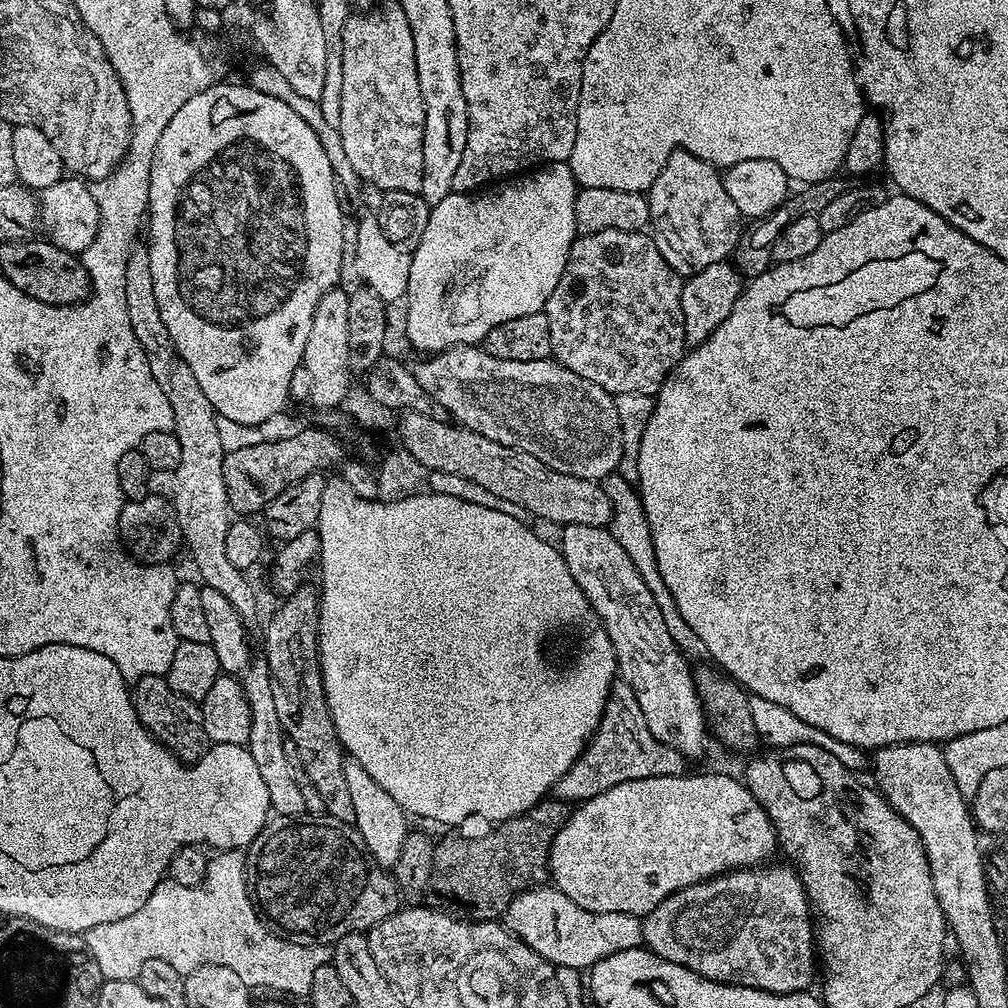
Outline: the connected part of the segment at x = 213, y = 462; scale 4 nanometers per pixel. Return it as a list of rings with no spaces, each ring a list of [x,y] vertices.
[[[144,242],[133,244],[130,258],[126,262],[126,311],[130,313],[130,330],[134,330],[134,338],[138,338],[146,354],[146,362],[150,362],[150,374],[154,374],[158,386],[162,386],[162,394],[166,394],[170,401],[170,410],[174,410],[172,431],[176,433],[178,446],[182,446],[182,458],[178,458],[178,466],[171,477],[170,499],[178,518],[183,547],[186,552],[188,548],[192,555],[192,564],[201,576],[199,579],[207,587],[218,590],[218,594],[225,596],[230,606],[238,610],[245,625],[252,626],[260,612],[256,592],[247,580],[246,572],[236,568],[226,554],[230,509],[222,474],[225,451],[218,438],[217,414],[210,406],[210,398],[206,398],[206,393],[202,391],[198,378],[194,378],[194,370],[190,370],[190,366],[186,366],[186,362],[178,354],[166,330],[166,322],[162,322],[158,298],[154,298],[154,274],[150,274],[148,245]]]

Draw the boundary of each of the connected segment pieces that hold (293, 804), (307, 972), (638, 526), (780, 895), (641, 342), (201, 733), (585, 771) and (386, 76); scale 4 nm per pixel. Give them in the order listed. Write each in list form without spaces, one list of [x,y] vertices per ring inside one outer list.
[[[264,658],[253,659],[248,669],[242,674],[242,683],[246,702],[250,706],[250,738],[247,742],[248,753],[254,758],[258,770],[262,774],[262,782],[266,782],[266,794],[270,794],[270,809],[276,816],[290,816],[300,818],[304,812],[305,785],[294,782],[294,769],[290,767],[290,758],[286,758],[286,750],[289,745],[286,743],[284,727],[280,725],[280,719],[276,707],[274,707],[274,693],[270,690],[270,674],[268,673],[268,662]]]
[[[220,850],[215,853],[208,861],[208,869],[206,870],[206,878],[198,886],[178,886],[178,882],[167,878],[160,881],[159,886],[154,890],[154,894],[150,894],[150,898],[146,898],[146,903],[138,910],[134,910],[134,914],[130,914],[130,918],[118,918],[118,922],[102,922],[102,926],[94,926],[90,931],[83,933],[86,946],[90,950],[90,954],[94,958],[94,962],[98,962],[98,970],[104,980],[136,980],[142,970],[142,962],[150,962],[150,958],[162,958],[162,962],[170,962],[170,966],[174,966],[174,970],[187,974],[190,970],[194,970],[203,964],[217,964],[218,966],[226,966],[230,970],[234,970],[234,974],[238,974],[238,978],[242,978],[242,982],[246,982],[249,989],[269,988],[269,993],[283,994],[288,996],[307,997],[313,985],[313,975],[321,966],[332,963],[332,949],[327,944],[299,944],[298,942],[290,942],[283,936],[275,936],[271,927],[262,919],[257,905],[254,903],[252,893],[248,887],[248,865],[246,856],[240,850]]]
[[[619,474],[608,476],[602,481],[602,487],[606,490],[606,498],[610,498],[612,507],[612,522],[610,531],[612,536],[626,550],[630,557],[630,562],[634,562],[634,570],[642,574],[642,582],[650,589],[650,594],[654,594],[654,602],[658,602],[658,610],[662,610],[662,622],[666,622],[666,630],[670,630],[670,638],[680,647],[681,652],[689,658],[705,655],[702,646],[702,638],[690,630],[686,618],[682,618],[681,611],[678,610],[678,602],[674,602],[674,594],[670,594],[670,589],[666,586],[665,579],[662,578],[661,571],[658,570],[658,557],[654,552],[654,538],[650,538],[650,522],[646,522],[646,510],[640,501],[640,493],[637,485],[626,482]]]
[[[791,867],[737,868],[723,876],[711,876],[701,884],[686,886],[643,917],[643,947],[666,962],[678,962],[702,978],[723,984],[741,984],[767,992],[790,994],[811,989],[812,975],[818,972],[818,953],[814,947],[814,920],[803,882]]]
[[[602,230],[598,234],[577,235],[575,242],[566,262],[566,270],[562,270],[562,278],[558,278],[558,286],[554,286],[554,294],[544,304],[544,317],[550,322],[550,346],[552,356],[557,364],[566,370],[578,374],[586,382],[594,382],[594,386],[602,386],[602,390],[611,392],[613,397],[622,394],[646,394],[655,397],[660,387],[666,382],[666,378],[677,364],[686,355],[684,343],[684,327],[682,326],[682,286],[684,280],[679,274],[662,258],[656,241],[652,239],[647,231],[627,232],[626,230]]]
[[[143,676],[135,681],[131,689],[134,710],[146,726],[149,734],[155,738],[163,748],[169,748],[179,760],[195,762],[202,758],[202,754],[208,751],[210,741],[206,734],[206,726],[202,722],[202,714],[197,701],[178,694],[168,685],[167,679],[162,676]]]
[[[616,682],[608,693],[604,713],[591,740],[584,745],[584,752],[562,774],[554,789],[555,799],[565,802],[583,802],[618,786],[622,782],[634,782],[642,778],[662,778],[663,776],[685,775],[686,758],[670,746],[658,742],[646,726],[646,714],[638,706],[634,690],[623,682]]]
[[[392,2],[374,8],[349,15],[346,26],[342,26],[342,118],[339,126],[342,147],[346,149],[346,158],[350,158],[350,166],[354,166],[365,185],[373,184],[380,188],[381,193],[390,190],[419,192],[422,186],[422,134],[426,126],[426,110],[422,102],[422,89],[418,87],[418,66],[414,66],[414,34],[410,34],[410,22],[406,22],[406,10],[402,10],[400,3]]]

